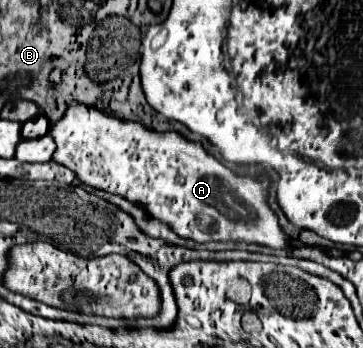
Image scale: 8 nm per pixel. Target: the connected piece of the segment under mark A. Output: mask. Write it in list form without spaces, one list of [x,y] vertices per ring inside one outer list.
[[[71,104],[71,106],[67,108],[65,116],[63,116],[57,124],[51,126],[49,134],[53,136],[53,140],[55,140],[55,144],[57,144],[57,150],[55,150],[55,156],[53,156],[55,162],[65,164],[67,168],[71,168],[71,170],[79,176],[79,180],[83,180],[83,182],[85,182],[87,186],[91,186],[91,188],[99,188],[99,190],[105,190],[105,192],[111,192],[111,194],[119,194],[119,196],[123,196],[123,198],[127,198],[127,200],[131,200],[131,202],[141,202],[141,204],[147,208],[149,216],[167,222],[167,224],[175,230],[175,234],[179,234],[181,238],[191,238],[191,240],[195,240],[195,242],[239,240],[239,242],[257,242],[257,244],[271,246],[271,248],[287,248],[287,246],[289,246],[289,238],[287,238],[287,236],[283,234],[283,230],[279,228],[277,216],[275,216],[275,214],[271,212],[271,208],[267,206],[267,186],[269,186],[269,180],[267,180],[267,178],[249,178],[249,176],[247,176],[247,178],[243,178],[245,184],[241,184],[241,178],[239,178],[239,184],[237,184],[237,176],[235,176],[228,167],[219,164],[213,156],[209,156],[209,154],[205,152],[205,148],[203,148],[199,142],[189,142],[189,140],[185,140],[185,138],[183,138],[181,134],[177,134],[177,132],[165,132],[165,134],[149,132],[149,128],[143,128],[143,126],[137,124],[137,122],[121,122],[119,118],[111,116],[109,112],[101,112],[101,110],[97,110],[97,108],[87,108],[87,106],[83,106],[83,104]]]

